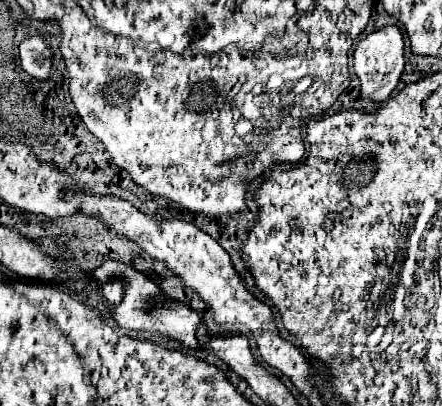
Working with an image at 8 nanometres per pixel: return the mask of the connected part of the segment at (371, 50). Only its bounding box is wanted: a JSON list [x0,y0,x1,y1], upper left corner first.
[353,25,405,103]

